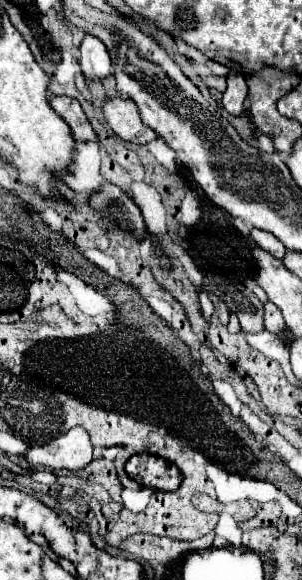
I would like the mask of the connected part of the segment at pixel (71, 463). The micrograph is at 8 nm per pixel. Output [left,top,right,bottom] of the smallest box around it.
[25,428,93,470]

